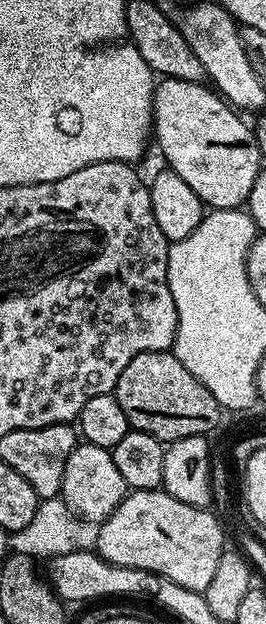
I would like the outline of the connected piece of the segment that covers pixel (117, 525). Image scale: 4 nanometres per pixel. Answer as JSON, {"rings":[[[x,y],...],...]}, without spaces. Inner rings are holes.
{"rings":[[[164,489],[155,491],[130,490],[122,503],[105,518],[105,522],[96,528],[96,554],[108,563],[123,565],[131,569],[143,569],[153,575],[162,575],[175,585],[183,585],[183,589],[205,592],[215,565],[219,565],[219,557],[226,550],[225,535],[221,532],[221,523],[212,515],[212,510],[204,507],[192,507],[175,497],[171,497]]]}

